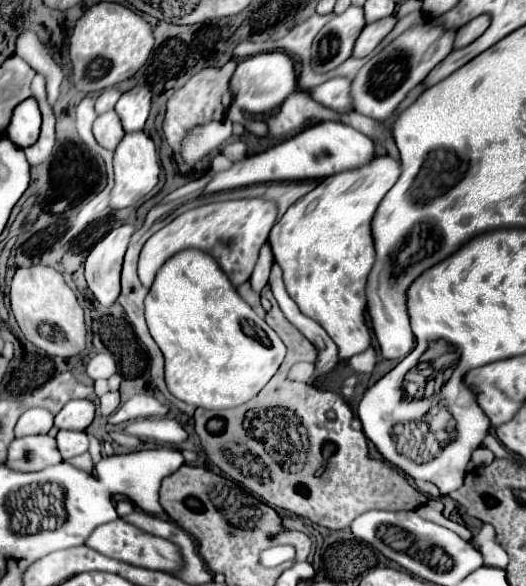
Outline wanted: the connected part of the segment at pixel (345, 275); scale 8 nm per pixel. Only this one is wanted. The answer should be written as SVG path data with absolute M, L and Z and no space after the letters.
M379 155L375 157L375 161L371 161L361 169L329 177L317 189L313 189L311 193L301 197L297 203L293 203L269 233L269 243L275 255L275 263L283 269L283 281L285 281L287 293L295 299L295 303L305 315L321 323L323 329L333 337L333 341L339 347L341 361L347 361L353 355L359 355L371 347L373 331L365 313L367 311L365 287L367 287L367 277L371 273L371 267L375 263L371 219L381 203L381 197L385 197L387 191L397 183L399 175L401 175L399 163L389 155Z

